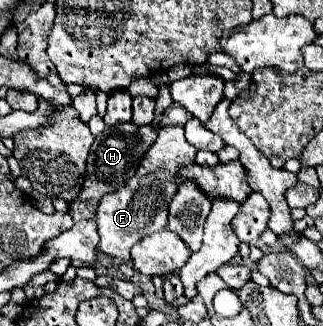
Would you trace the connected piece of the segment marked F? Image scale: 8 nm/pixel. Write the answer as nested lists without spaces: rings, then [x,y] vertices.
[[[163,126],[157,132],[157,140],[143,156],[135,176],[121,190],[107,194],[97,208],[99,224],[99,250],[121,262],[129,262],[129,250],[145,236],[167,228],[169,202],[179,190],[179,168],[195,164],[197,150],[185,140],[183,126]]]

